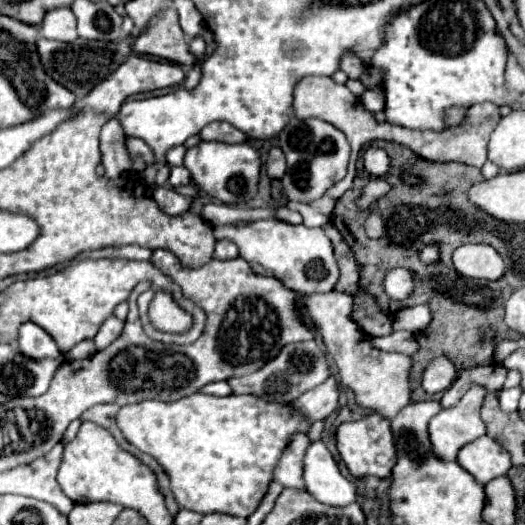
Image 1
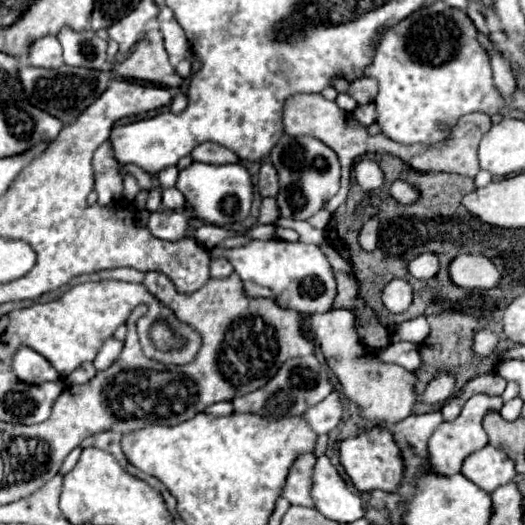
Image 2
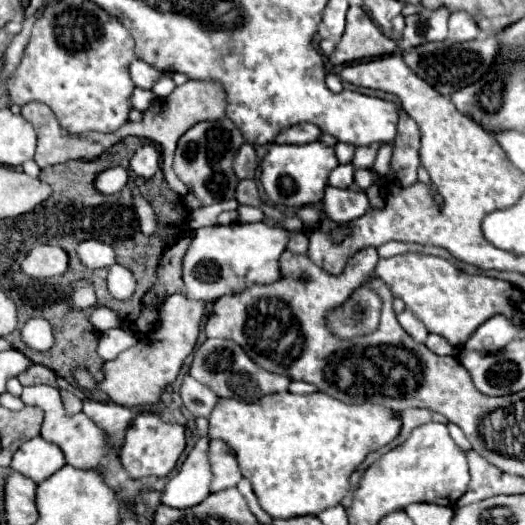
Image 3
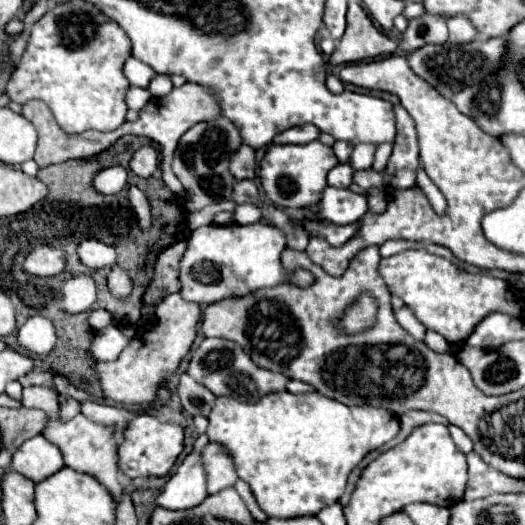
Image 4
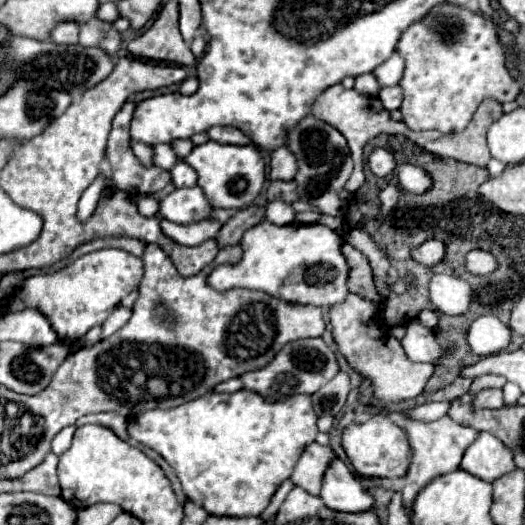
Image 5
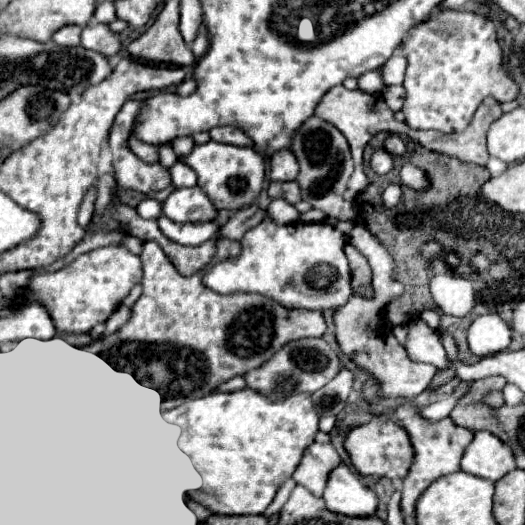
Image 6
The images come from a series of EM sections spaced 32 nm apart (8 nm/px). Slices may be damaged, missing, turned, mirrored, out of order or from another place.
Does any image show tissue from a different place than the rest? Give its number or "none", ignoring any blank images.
none

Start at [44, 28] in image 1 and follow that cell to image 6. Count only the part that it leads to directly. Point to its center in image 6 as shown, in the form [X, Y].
[69, 35]

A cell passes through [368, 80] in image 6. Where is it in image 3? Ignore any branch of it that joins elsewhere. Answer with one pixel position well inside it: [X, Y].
[163, 86]

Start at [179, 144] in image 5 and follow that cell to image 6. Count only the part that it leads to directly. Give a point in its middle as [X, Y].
[183, 146]

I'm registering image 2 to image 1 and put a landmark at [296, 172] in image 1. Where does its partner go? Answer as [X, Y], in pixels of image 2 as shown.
[287, 189]

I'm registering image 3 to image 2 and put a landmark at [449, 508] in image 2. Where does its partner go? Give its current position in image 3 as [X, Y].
[80, 497]

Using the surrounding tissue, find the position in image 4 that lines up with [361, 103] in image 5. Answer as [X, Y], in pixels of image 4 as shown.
[163, 103]

